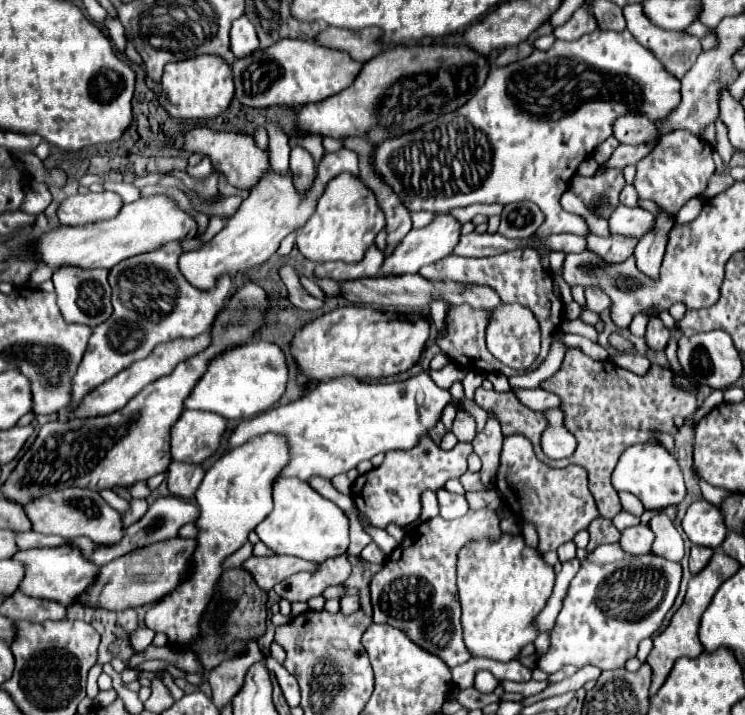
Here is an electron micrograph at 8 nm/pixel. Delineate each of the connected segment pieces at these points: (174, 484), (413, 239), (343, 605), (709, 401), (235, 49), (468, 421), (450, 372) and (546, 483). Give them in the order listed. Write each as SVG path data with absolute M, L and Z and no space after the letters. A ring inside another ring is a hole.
M170 463L168 469L168 489L172 495L192 501L194 493L204 477L204 471L200 465L192 463Z
M440 213L428 227L424 229L410 229L406 237L396 245L396 249L384 259L384 265L380 267L380 275L390 277L390 275L406 275L406 273L418 273L420 267L430 265L432 261L440 261L442 257L450 255L456 241L458 241L458 229L460 223L450 217L448 213Z
M347 595L344 596L340 601L340 610L345 614L349 615L350 613L353 613L354 611L357 611L359 609L360 603L359 603L359 597L354 595Z
M715 389L713 392L706 397L706 401L700 405L700 409L696 411L696 415L694 415L694 423L692 425L696 425L710 409L714 409L716 405L720 405L720 403L724 402L723 392L721 390Z
M240 17L234 21L230 37L232 37L232 53L236 57L246 57L248 53L254 53L260 45L256 29L248 21L248 17Z
M458 411L452 423L452 433L458 437L458 441L472 441L472 437L476 435L474 417L468 411Z
M450 361L444 369L440 371L430 371L430 377L436 381L436 385L440 385L442 389L450 389L452 383L462 381L466 377L466 369L462 365L456 365L454 361Z
M522 435L504 439L496 487L504 495L508 507L524 521L532 521L538 531L538 549L542 553L556 551L562 543L570 541L580 529L586 529L592 517L598 515L594 497L588 491L588 477L580 465L552 469L538 461L532 443Z

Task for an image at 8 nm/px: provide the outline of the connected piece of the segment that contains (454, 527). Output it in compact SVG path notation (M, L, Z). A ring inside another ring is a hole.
M470 509L464 517L452 521L438 515L410 529L386 559L382 571L372 577L370 593L374 623L388 623L404 631L416 645L440 655L450 667L468 661L472 655L462 641L460 603L456 593L456 555L464 543L482 535L500 535L500 519L492 509Z

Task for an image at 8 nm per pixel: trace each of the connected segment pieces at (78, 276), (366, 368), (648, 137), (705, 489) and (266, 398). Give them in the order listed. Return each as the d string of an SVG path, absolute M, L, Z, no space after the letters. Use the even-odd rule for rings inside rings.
M62 265L54 269L52 283L58 295L60 313L68 323L82 323L88 327L96 327L112 315L108 269L80 269L72 265Z
M350 305L324 313L298 329L290 343L290 351L300 375L310 381L326 381L340 375L380 379L410 369L420 359L428 335L430 325L426 319L416 319L414 323L394 319L384 323L384 311Z
M620 117L614 125L614 137L624 145L648 145L656 143L660 129L648 117Z
M694 471L694 477L696 477L696 481L698 481L698 485L700 485L700 491L702 491L702 497L706 499L706 501L710 501L710 503L714 503L714 505L720 505L720 501L724 501L724 489L716 489L716 487L710 487L706 481L702 481L698 475L696 475L696 471Z
M248 341L226 349L208 361L204 375L186 397L184 407L218 413L224 419L250 419L262 411L268 411L284 393L288 371L276 369L286 369L286 361L284 353L274 343Z

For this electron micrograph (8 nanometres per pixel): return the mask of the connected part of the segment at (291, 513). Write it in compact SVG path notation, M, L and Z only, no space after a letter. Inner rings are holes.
M286 477L276 481L274 485L274 509L266 519L256 527L256 533L260 541L270 547L278 555L296 555L310 561L326 561L332 557L338 557L348 551L350 539L348 539L348 527L350 521L344 515L344 511L332 503L330 499L316 493L308 483Z

